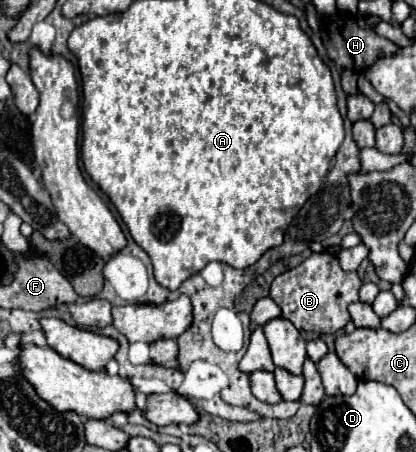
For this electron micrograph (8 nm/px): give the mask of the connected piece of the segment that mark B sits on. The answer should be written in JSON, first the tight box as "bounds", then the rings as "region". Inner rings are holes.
{"bounds":[270,252,380,334],"region":[[[320,252],[320,254],[310,254],[296,268],[280,274],[272,282],[270,298],[282,308],[282,316],[286,320],[290,320],[298,330],[334,334],[350,322],[350,316],[358,328],[378,328],[380,318],[372,310],[372,306],[364,304],[364,302],[356,302],[360,286],[362,286],[362,282],[356,272],[344,272],[334,254]]]}

